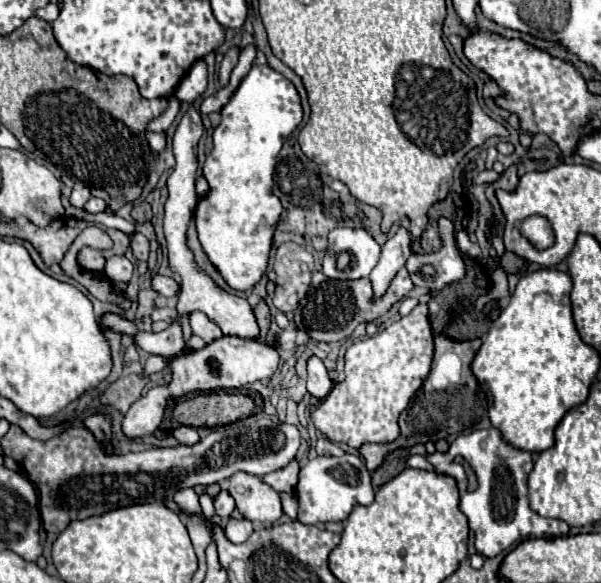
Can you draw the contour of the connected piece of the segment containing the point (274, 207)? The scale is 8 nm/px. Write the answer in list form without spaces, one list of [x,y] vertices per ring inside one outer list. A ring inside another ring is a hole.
[[[268,64],[252,66],[252,70],[244,76],[238,90],[230,98],[230,102],[222,108],[222,120],[212,136],[214,150],[206,158],[202,168],[210,190],[206,196],[198,200],[194,210],[194,220],[196,220],[198,240],[208,260],[222,274],[226,284],[236,292],[252,290],[266,272],[274,226],[282,212],[280,200],[272,194],[272,174],[276,166],[276,156],[284,140],[300,124],[300,120],[302,120],[302,106],[294,84],[276,70],[272,70]]]

